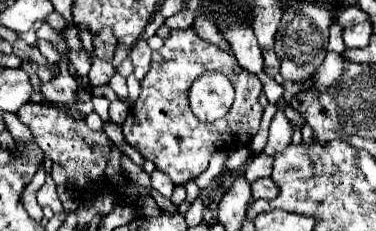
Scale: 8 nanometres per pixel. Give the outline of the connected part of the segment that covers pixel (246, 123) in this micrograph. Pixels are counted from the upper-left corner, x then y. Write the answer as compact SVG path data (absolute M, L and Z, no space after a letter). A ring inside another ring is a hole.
M173 29L165 39L165 45L153 51L151 69L141 81L141 95L123 123L123 135L131 147L135 147L145 159L153 161L159 171L167 173L175 185L181 185L203 173L215 151L229 151L251 143L263 115L263 107L259 105L261 89L261 81L239 67L239 63L233 61L233 55L203 41L193 29ZM205 71L221 71L229 77L235 89L231 111L217 123L201 123L189 107L189 89Z

